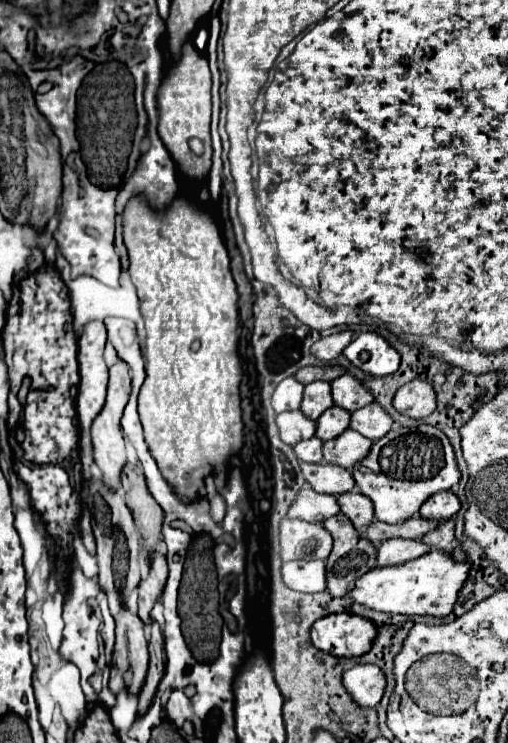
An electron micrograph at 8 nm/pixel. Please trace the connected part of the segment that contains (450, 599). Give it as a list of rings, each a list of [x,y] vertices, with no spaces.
[[[431,550],[423,558],[405,562],[399,566],[369,570],[361,578],[357,578],[355,588],[349,590],[349,598],[377,612],[445,618],[453,610],[457,594],[463,582],[467,580],[467,572],[469,572],[467,562],[455,562],[449,554],[441,550]]]

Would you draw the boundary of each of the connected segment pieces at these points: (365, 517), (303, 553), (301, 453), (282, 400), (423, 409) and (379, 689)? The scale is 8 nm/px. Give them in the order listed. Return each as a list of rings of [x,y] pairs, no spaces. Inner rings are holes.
[[[345,492],[337,498],[341,512],[353,522],[355,528],[363,528],[369,526],[375,518],[373,514],[373,502],[369,502],[369,498],[365,498],[359,492]]]
[[[283,518],[279,526],[281,560],[327,560],[331,552],[331,534],[321,524]]]
[[[309,438],[309,440],[301,440],[297,446],[295,446],[295,454],[299,458],[299,462],[321,462],[323,454],[321,454],[321,446],[323,442],[319,438]]]
[[[293,376],[285,378],[283,382],[279,382],[279,386],[273,392],[273,410],[277,414],[287,412],[287,410],[297,410],[303,398],[303,384],[297,382]]]
[[[411,380],[401,386],[393,398],[393,406],[399,414],[409,418],[425,418],[435,410],[435,392],[425,380]]]
[[[357,664],[343,674],[343,686],[359,706],[373,708],[381,702],[385,690],[385,676],[373,664]]]

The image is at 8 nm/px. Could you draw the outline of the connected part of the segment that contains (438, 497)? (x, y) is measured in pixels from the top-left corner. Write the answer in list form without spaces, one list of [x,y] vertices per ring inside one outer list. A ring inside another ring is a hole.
[[[449,490],[449,492],[435,494],[433,498],[429,498],[429,502],[421,506],[421,518],[445,522],[445,520],[451,520],[459,512],[459,508],[461,508],[459,498]]]

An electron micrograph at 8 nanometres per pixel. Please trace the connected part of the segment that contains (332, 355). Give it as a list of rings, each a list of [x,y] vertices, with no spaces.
[[[349,330],[321,338],[311,346],[311,354],[321,362],[331,362],[345,350],[345,346],[349,346],[351,340],[353,340],[353,332]]]

